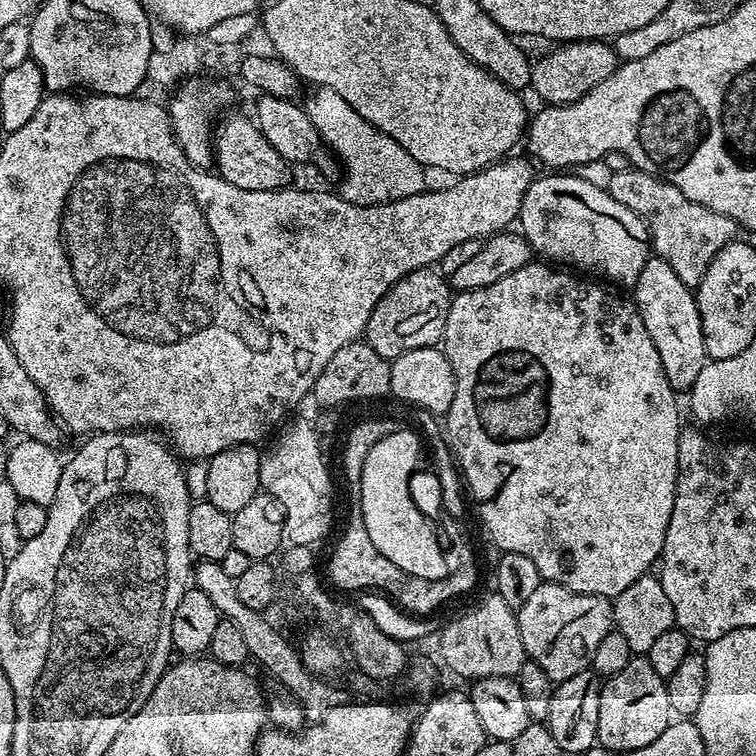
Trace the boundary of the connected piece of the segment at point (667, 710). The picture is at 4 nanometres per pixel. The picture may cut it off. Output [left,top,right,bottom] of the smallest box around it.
[596,655,673,754]

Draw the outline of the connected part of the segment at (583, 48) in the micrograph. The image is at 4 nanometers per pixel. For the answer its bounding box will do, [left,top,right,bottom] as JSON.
[531,40,618,105]

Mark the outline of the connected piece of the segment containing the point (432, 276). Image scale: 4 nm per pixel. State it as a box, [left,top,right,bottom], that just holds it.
[364,268,453,360]

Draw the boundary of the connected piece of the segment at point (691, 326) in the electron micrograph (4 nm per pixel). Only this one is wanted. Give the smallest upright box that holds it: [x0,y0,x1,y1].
[634,254,708,394]

